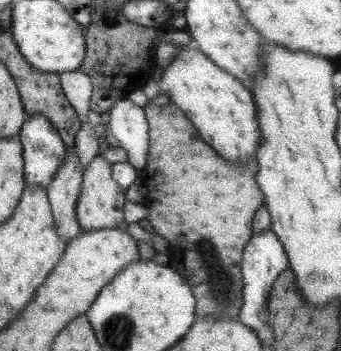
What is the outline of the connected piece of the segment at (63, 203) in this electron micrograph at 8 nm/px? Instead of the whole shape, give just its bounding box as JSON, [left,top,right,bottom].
[45,144,83,243]

